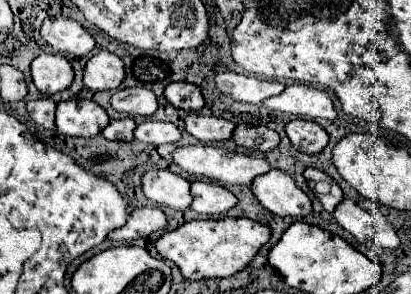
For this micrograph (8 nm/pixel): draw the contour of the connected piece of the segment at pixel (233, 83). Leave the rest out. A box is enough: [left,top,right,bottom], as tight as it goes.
[216,72,286,104]

